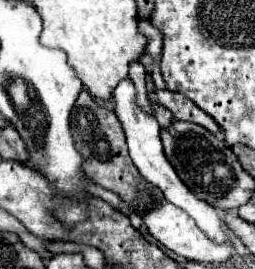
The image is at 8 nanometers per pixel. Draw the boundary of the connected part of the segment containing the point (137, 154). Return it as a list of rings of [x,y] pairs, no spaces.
[[[122,79],[114,93],[112,93],[112,101],[114,101],[114,113],[118,117],[118,121],[122,123],[122,129],[126,133],[126,141],[128,141],[128,151],[130,151],[130,159],[132,163],[138,167],[140,175],[154,187],[158,187],[162,191],[162,195],[166,197],[166,201],[174,203],[176,207],[184,209],[202,231],[206,231],[212,239],[218,239],[218,243],[222,239],[228,239],[228,235],[222,231],[222,219],[218,215],[218,211],[214,207],[210,207],[208,203],[202,203],[200,199],[196,199],[196,195],[190,193],[190,189],[180,181],[180,177],[176,175],[174,167],[168,163],[164,149],[162,149],[162,141],[160,141],[160,125],[156,121],[156,117],[152,113],[146,113],[138,101],[136,101],[136,89],[134,83],[130,79]]]

